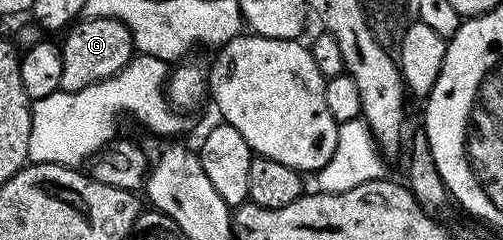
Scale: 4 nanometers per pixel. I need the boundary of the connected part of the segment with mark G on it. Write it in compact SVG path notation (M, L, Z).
M88 17L78 19L65 30L66 38L60 41L64 68L60 70L61 92L78 93L92 83L100 83L121 69L135 56L136 50L132 43L132 35L124 23L116 19Z

